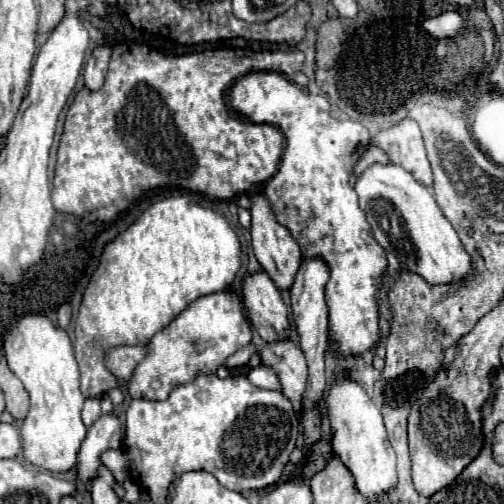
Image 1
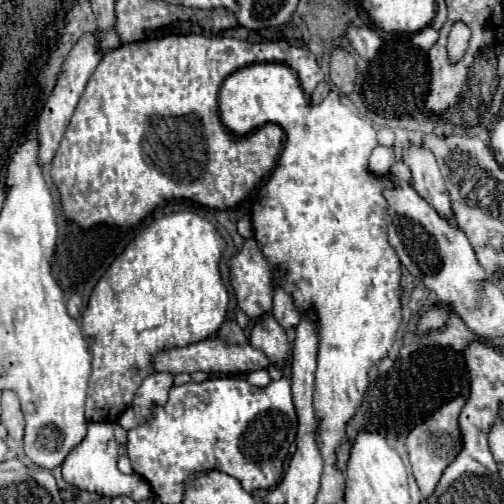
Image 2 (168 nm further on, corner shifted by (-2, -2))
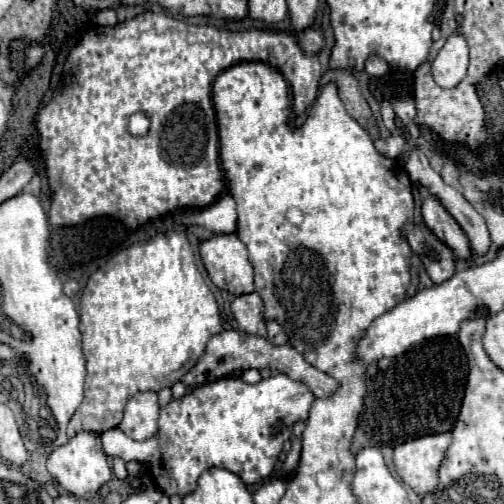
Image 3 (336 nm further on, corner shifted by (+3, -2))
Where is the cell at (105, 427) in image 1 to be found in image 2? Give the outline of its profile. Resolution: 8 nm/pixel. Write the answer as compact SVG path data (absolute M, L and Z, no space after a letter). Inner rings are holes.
M89 423L85 439L77 447L73 447L73 451L61 463L61 473L69 485L89 493L99 493L105 497L127 495L133 501L143 501L151 495L151 487L145 479L141 479L141 475L135 475L135 473L123 475L117 469L117 441L113 437L111 423Z

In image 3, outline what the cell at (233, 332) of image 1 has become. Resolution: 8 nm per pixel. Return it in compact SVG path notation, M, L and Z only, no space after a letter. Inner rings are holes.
M156 391L136 393L126 403L124 417L118 429L138 441L152 437L158 429L158 393Z

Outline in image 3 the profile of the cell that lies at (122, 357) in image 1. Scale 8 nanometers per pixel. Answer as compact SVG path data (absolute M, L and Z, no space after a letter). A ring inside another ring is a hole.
M222 331L222 333L214 335L208 341L206 351L202 353L202 357L198 359L194 369L190 369L182 377L182 381L192 387L192 385L202 385L202 383L208 383L208 381L214 381L214 379L220 379L220 377L228 377L228 375L234 375L234 373L242 373L246 369L258 369L260 371L264 367L270 367L270 369L280 371L280 373L286 373L294 381L304 383L316 397L328 397L338 387L338 383L332 377L324 375L322 371L318 371L316 367L306 363L304 357L290 343L272 345L264 337L248 335L248 333L242 333L242 331Z

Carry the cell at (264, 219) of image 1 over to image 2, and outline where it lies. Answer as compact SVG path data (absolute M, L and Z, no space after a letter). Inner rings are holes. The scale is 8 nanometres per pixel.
M277 287L275 295L273 295L273 317L281 323L281 327L287 329L295 329L297 323L301 321L301 315L297 313L293 299L287 291L283 291L283 287Z

